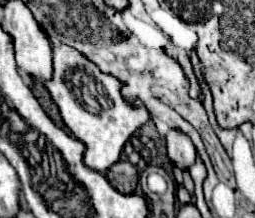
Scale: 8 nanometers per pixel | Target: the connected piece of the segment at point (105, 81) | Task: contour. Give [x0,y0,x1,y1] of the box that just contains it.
[45,43,151,173]

